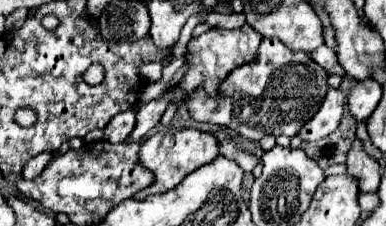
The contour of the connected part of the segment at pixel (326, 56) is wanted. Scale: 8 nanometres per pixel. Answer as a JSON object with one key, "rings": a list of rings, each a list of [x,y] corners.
{"rings":[[[325,44],[323,46],[319,46],[317,50],[313,50],[311,54],[309,54],[327,74],[339,74],[339,76],[343,76],[345,74],[345,70],[341,68],[341,64],[337,62],[337,54],[335,54],[335,50],[331,50],[331,48],[327,48]]]}

